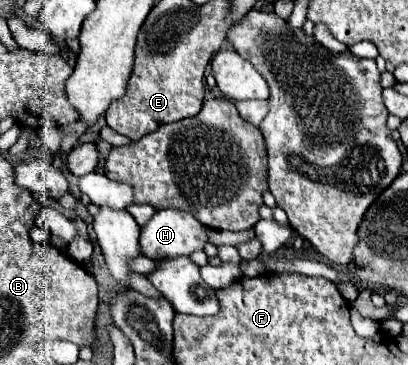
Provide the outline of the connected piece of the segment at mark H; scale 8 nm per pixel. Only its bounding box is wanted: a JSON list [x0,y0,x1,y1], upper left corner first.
[141,210,207,260]

